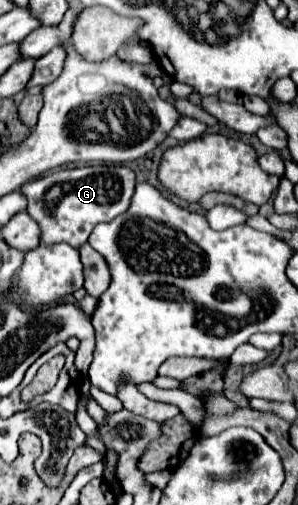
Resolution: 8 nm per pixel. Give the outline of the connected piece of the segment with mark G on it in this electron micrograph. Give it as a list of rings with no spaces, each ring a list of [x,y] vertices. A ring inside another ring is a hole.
[[[83,166],[73,170],[55,170],[27,182],[21,192],[27,196],[27,212],[41,226],[41,244],[69,242],[79,248],[87,242],[97,222],[109,222],[123,214],[135,190],[135,172],[127,166]]]

